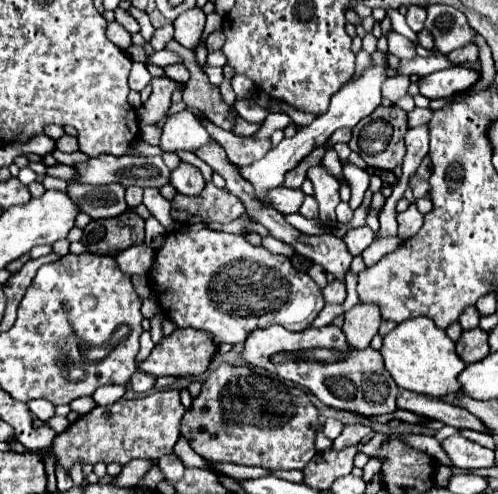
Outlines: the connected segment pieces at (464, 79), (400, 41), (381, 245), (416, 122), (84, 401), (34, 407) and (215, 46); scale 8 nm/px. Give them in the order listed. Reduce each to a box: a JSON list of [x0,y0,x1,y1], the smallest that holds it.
[[420,66,478,100],[388,32,416,60],[362,238,400,266],[408,108,434,128],[70,396,96,414],[28,400,54,420],[206,29,225,53]]

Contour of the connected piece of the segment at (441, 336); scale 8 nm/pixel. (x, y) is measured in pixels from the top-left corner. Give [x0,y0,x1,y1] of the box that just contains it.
[380,316,466,398]

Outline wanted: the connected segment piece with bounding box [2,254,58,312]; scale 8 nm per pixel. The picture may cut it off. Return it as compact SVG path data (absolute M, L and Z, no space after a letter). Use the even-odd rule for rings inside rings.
M48 254L48 256L42 256L38 260L28 260L22 270L18 270L16 274L12 274L8 278L8 282L2 286L4 288L4 294L6 294L6 312L16 312L18 306L20 306L20 300L24 298L24 292L26 288L30 286L32 278L36 276L36 270L42 266L42 264L48 264L48 262L54 262L58 260L56 254Z

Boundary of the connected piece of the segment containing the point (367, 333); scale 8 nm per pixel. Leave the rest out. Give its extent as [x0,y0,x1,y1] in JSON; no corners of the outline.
[342,304,380,350]

